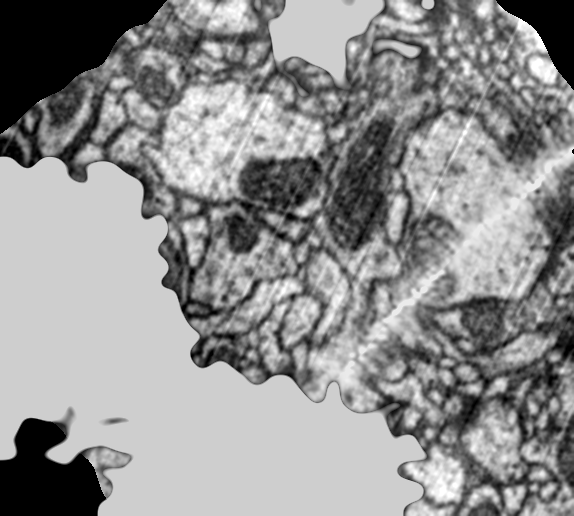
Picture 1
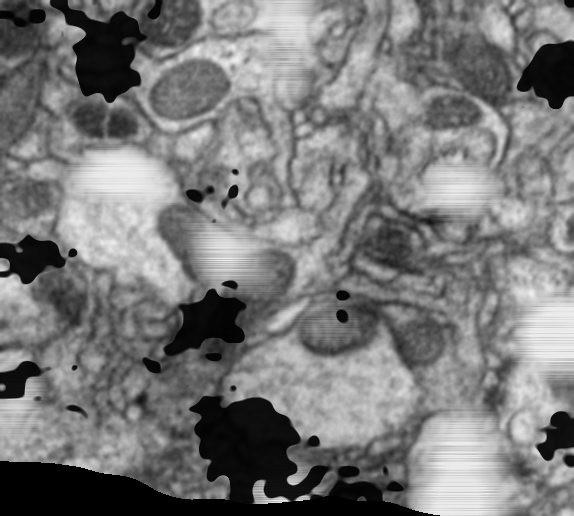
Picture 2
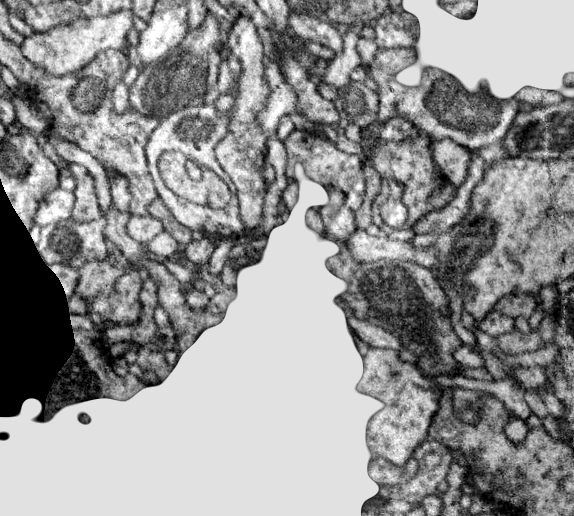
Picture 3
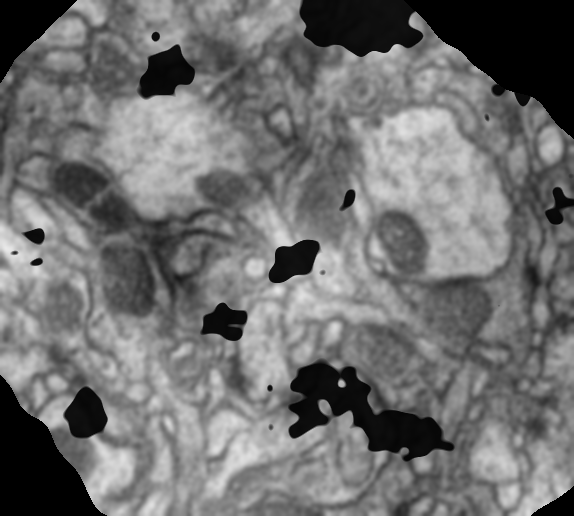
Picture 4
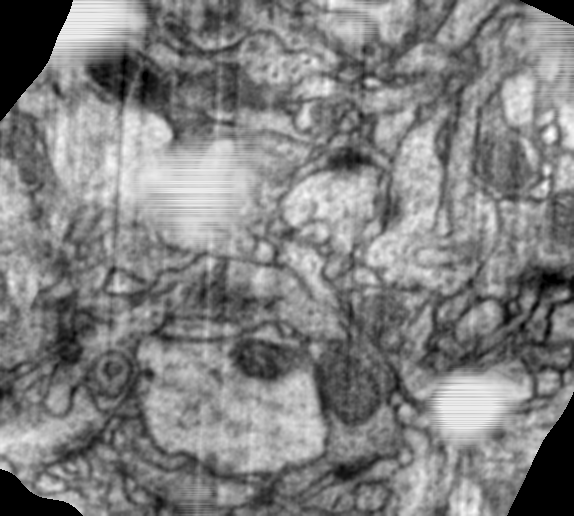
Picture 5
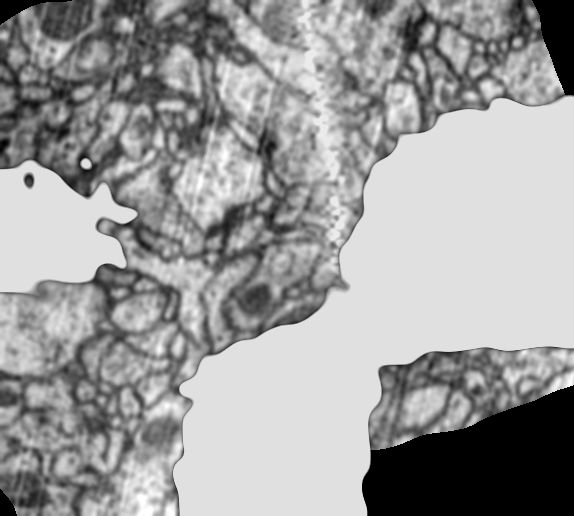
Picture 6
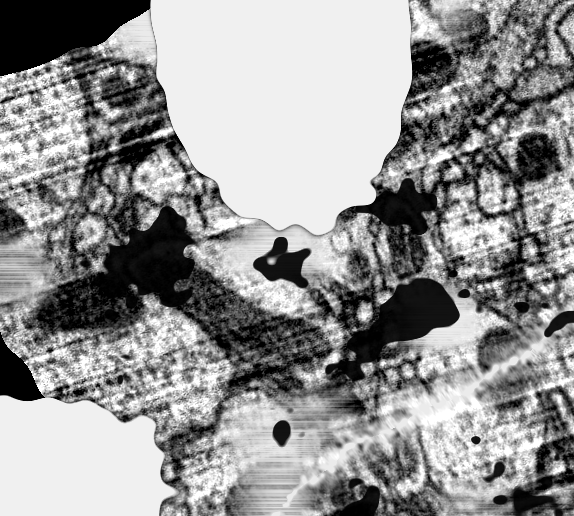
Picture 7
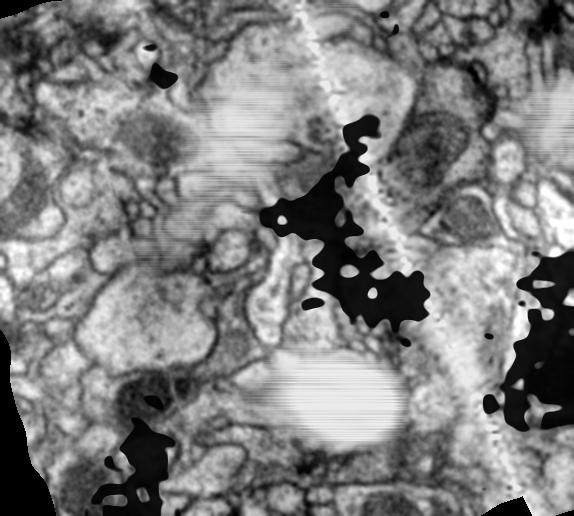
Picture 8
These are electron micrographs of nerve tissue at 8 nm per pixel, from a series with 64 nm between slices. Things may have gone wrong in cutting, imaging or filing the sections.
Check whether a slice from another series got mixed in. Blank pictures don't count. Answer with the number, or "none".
7

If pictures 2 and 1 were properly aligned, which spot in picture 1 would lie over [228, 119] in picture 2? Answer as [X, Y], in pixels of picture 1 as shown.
[201, 283]

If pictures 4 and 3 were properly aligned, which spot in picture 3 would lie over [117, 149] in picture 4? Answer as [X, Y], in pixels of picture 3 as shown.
[572, 178]

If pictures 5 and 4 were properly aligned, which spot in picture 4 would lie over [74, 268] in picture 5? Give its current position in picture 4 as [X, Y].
[252, 84]

